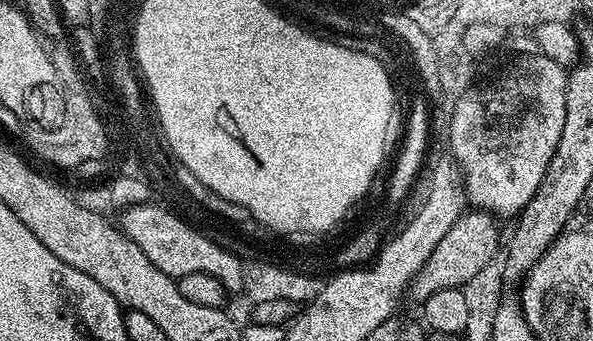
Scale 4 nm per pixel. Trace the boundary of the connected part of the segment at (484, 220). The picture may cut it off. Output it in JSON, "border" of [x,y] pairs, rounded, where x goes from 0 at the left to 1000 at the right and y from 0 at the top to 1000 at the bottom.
{"border":[[[796,613],[772,636],[693,824],[688,853],[702,877],[700,886],[718,883],[735,853],[781,845],[796,812],[813,795],[835,757],[833,742],[843,724],[843,683],[836,657],[840,654],[831,628],[813,616]]]}

